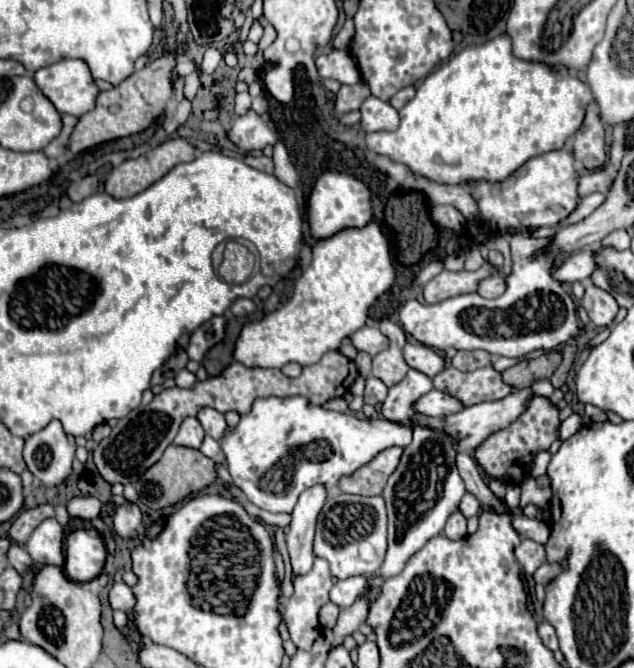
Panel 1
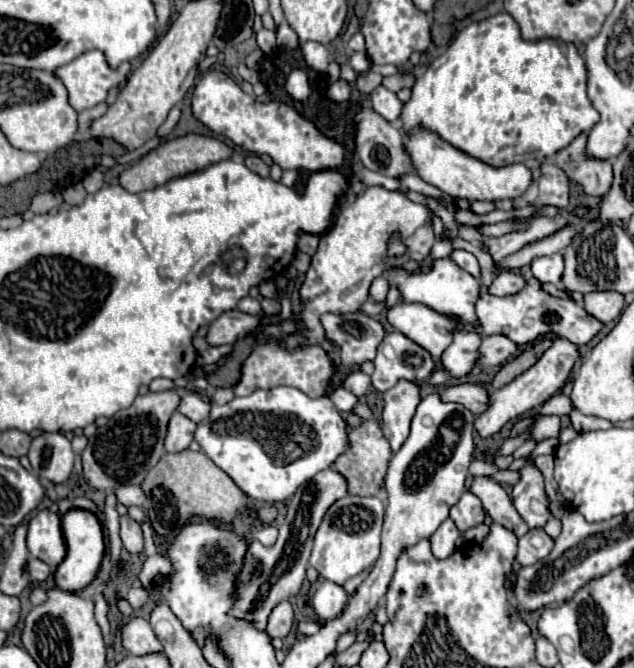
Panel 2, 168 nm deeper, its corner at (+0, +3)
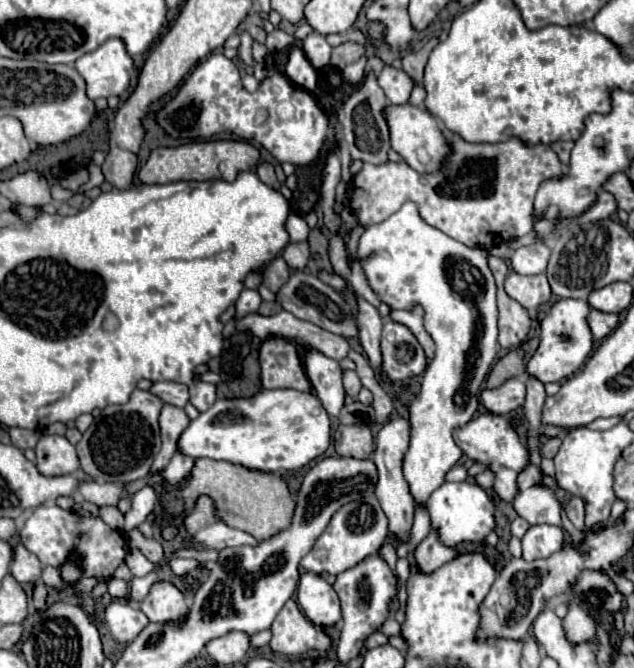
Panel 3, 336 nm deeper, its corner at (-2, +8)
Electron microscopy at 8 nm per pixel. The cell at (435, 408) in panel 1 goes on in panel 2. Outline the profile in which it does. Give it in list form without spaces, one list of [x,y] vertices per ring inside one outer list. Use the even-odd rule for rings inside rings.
[[[458,383],[458,385],[450,385],[438,391],[440,397],[444,397],[444,401],[452,401],[452,403],[460,403],[464,405],[468,411],[472,411],[474,415],[482,413],[486,409],[488,403],[488,391],[480,385],[472,385],[472,383]]]

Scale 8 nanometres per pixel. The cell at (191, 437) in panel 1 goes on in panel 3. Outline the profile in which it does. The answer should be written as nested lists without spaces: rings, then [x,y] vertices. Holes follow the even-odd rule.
[[[164,404],[160,412],[160,436],[162,436],[162,450],[154,458],[154,464],[150,466],[150,472],[162,470],[170,458],[176,454],[176,442],[182,434],[182,430],[188,426],[188,416],[182,408],[174,408],[172,404]]]

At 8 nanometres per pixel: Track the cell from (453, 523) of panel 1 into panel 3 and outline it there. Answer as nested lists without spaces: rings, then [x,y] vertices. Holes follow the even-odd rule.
[[[432,530],[432,532],[418,544],[418,548],[416,548],[416,552],[414,552],[414,562],[416,562],[416,566],[418,566],[422,572],[430,574],[430,572],[438,570],[442,564],[454,560],[454,556],[456,556],[456,550],[444,546],[444,544],[438,540],[436,530]]]

